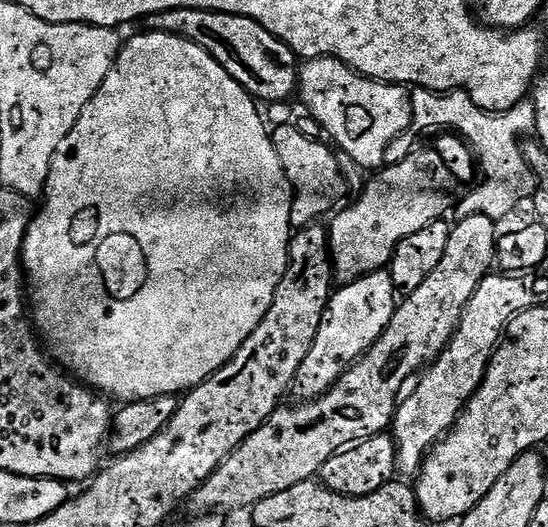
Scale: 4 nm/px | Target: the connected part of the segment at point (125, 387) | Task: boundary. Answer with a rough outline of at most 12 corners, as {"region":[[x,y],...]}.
{"region":[[202,46],[121,47],[24,239],[116,402],[226,366],[293,195]]}

